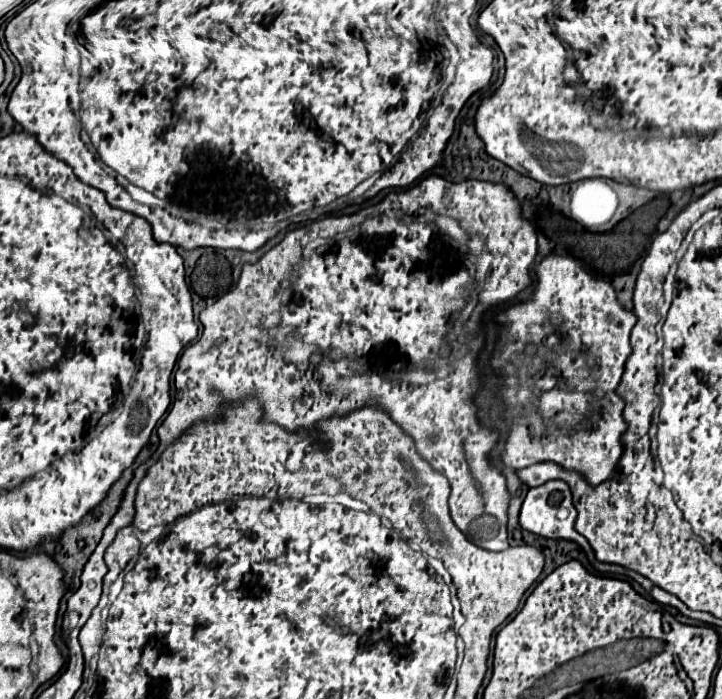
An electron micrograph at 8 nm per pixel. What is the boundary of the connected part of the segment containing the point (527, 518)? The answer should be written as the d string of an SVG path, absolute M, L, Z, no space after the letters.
M547 481L539 487L533 487L529 489L525 501L523 501L523 507L521 507L521 513L519 513L519 525L535 535L541 535L541 537L547 537L547 539L571 539L575 543L579 543L589 559L589 563L599 571L599 573L609 573L609 575L615 575L621 567L617 565L607 565L607 563L601 563L595 559L595 553L589 545L589 541L585 537L579 535L579 531L575 529L575 519L577 519L577 509L573 505L573 497L571 497L571 489L565 481Z

